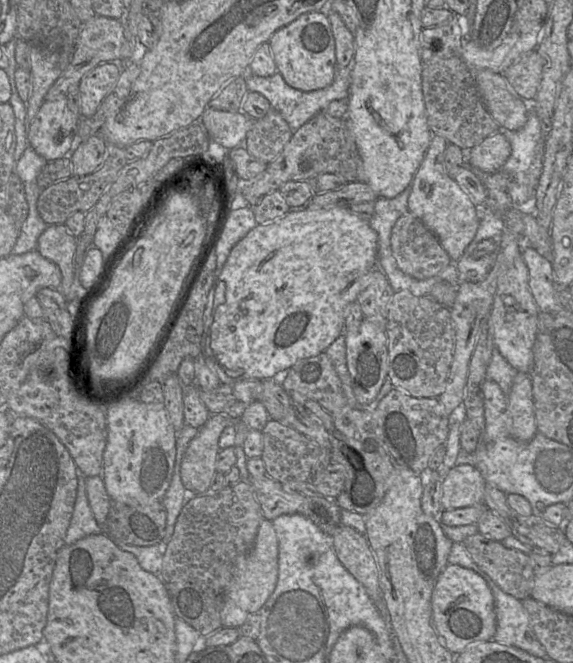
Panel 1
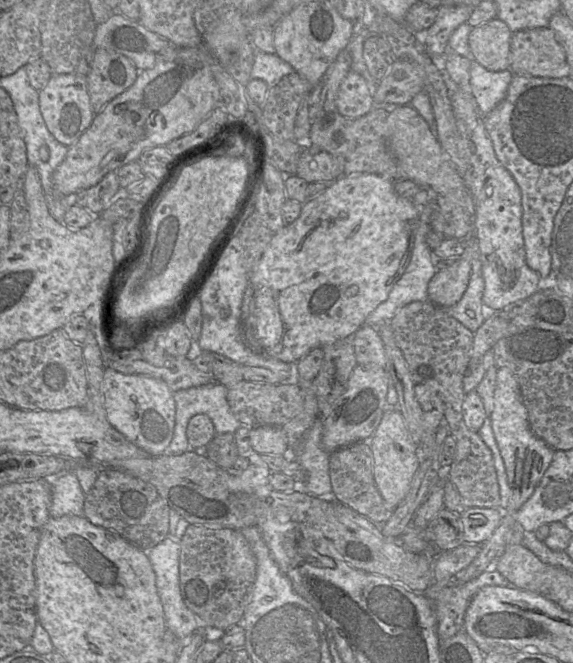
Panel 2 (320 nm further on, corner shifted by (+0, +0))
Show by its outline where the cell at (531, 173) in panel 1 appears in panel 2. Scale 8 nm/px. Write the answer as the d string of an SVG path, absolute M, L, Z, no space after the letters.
M474 58L470 60L469 88L484 116L506 97L513 77L514 73L510 69L491 71Z

